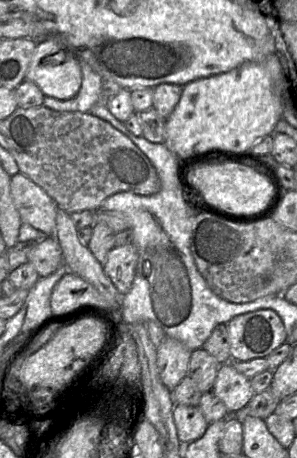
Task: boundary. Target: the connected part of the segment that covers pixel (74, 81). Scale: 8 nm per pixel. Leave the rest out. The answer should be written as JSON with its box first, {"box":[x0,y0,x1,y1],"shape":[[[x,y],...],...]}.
{"box":[26,40,82,100],"shape":[[[62,40],[39,41],[26,73],[27,81],[35,83],[45,96],[59,100],[75,97],[82,86],[82,72],[79,58],[68,50]]]}

